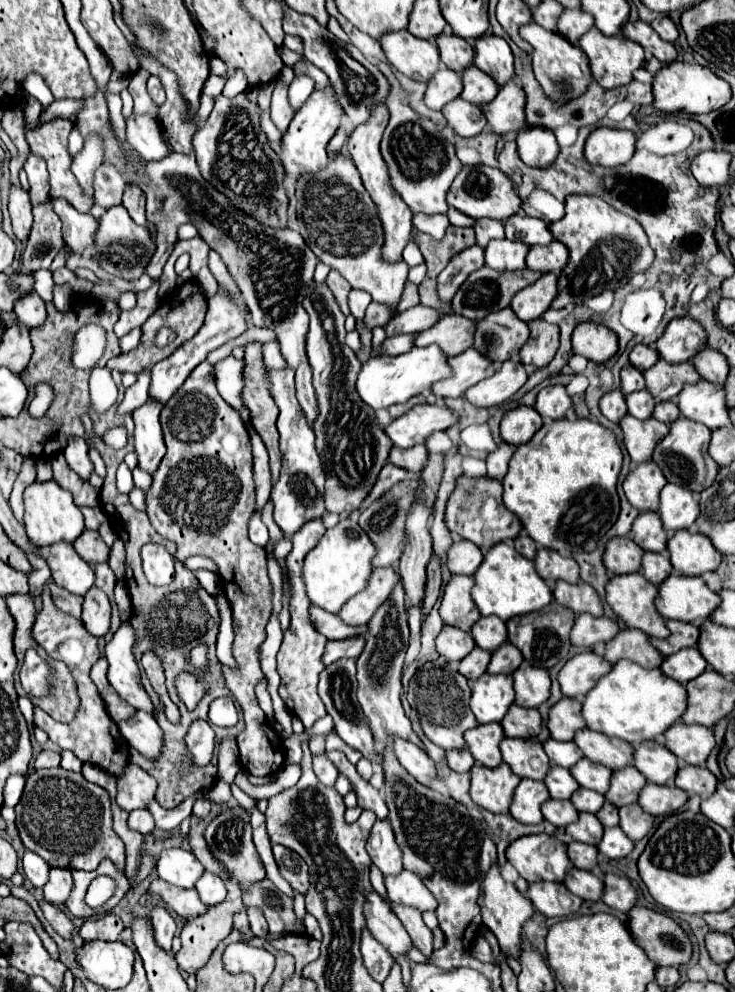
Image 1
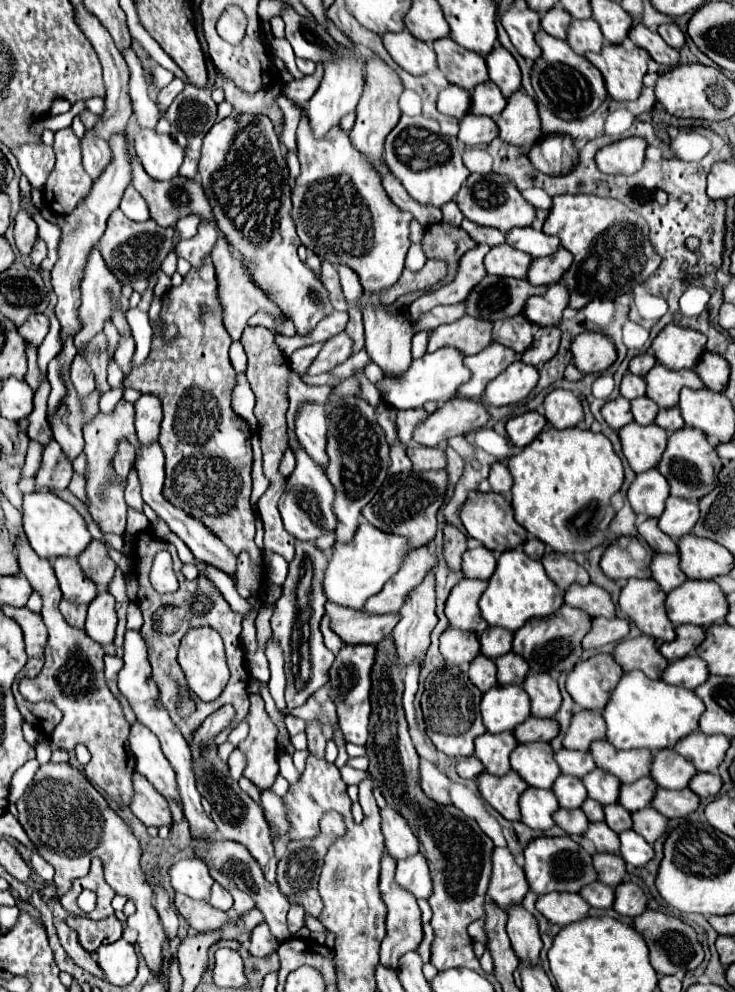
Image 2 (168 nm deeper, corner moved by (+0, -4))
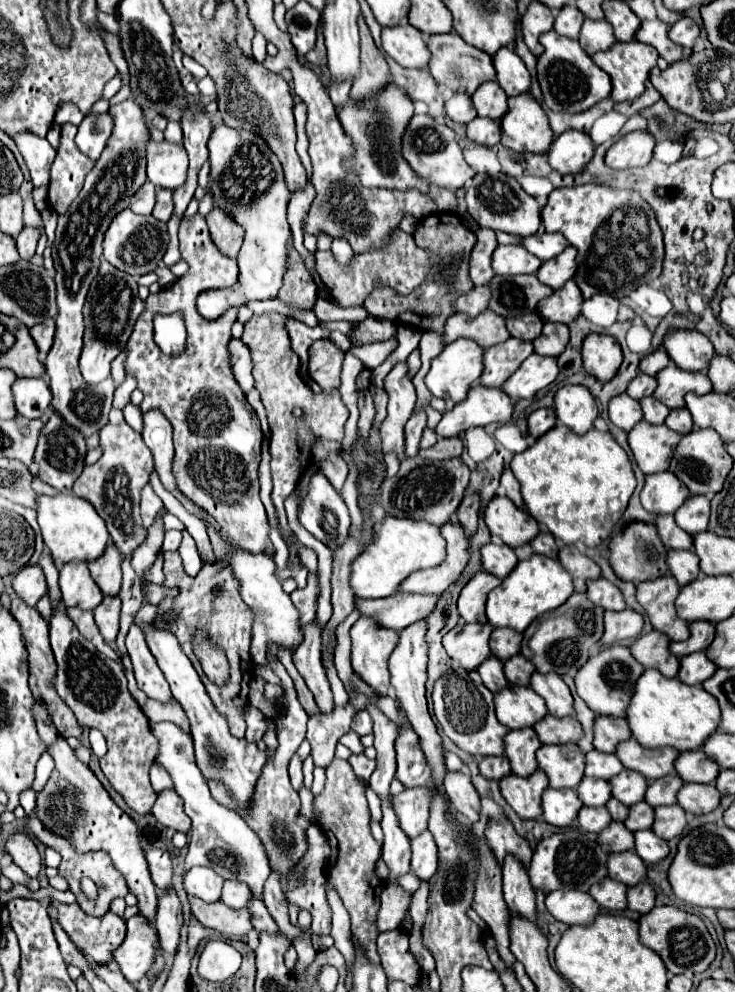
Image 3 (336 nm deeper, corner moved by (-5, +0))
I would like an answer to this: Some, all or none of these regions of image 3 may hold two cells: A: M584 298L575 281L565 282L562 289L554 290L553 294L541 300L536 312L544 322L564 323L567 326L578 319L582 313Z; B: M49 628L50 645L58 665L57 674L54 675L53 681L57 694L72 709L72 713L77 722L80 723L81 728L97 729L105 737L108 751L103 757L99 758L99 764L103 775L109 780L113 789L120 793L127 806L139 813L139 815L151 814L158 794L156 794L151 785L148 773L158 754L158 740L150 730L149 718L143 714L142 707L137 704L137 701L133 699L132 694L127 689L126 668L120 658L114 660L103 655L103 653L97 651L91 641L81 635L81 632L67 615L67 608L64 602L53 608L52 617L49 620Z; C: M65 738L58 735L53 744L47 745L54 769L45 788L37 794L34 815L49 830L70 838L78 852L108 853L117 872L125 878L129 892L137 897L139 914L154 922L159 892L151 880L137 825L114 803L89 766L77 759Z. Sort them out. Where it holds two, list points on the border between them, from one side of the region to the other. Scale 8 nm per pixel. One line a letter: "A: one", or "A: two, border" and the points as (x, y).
A: one
B: one
C: one

